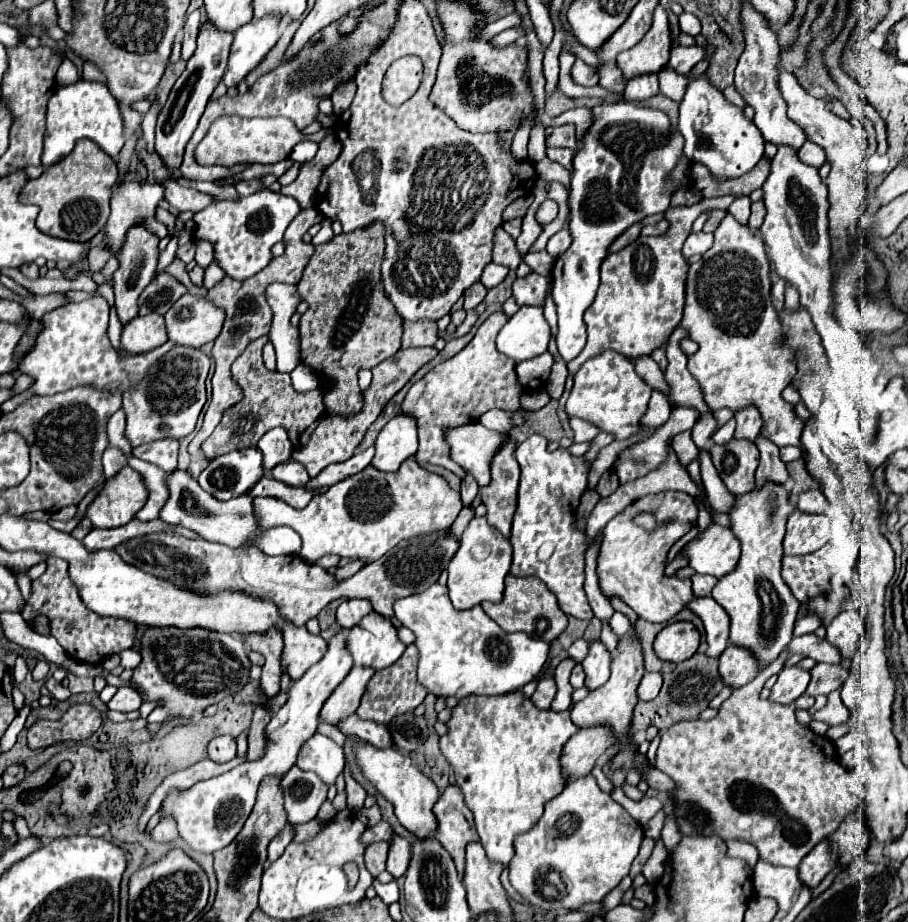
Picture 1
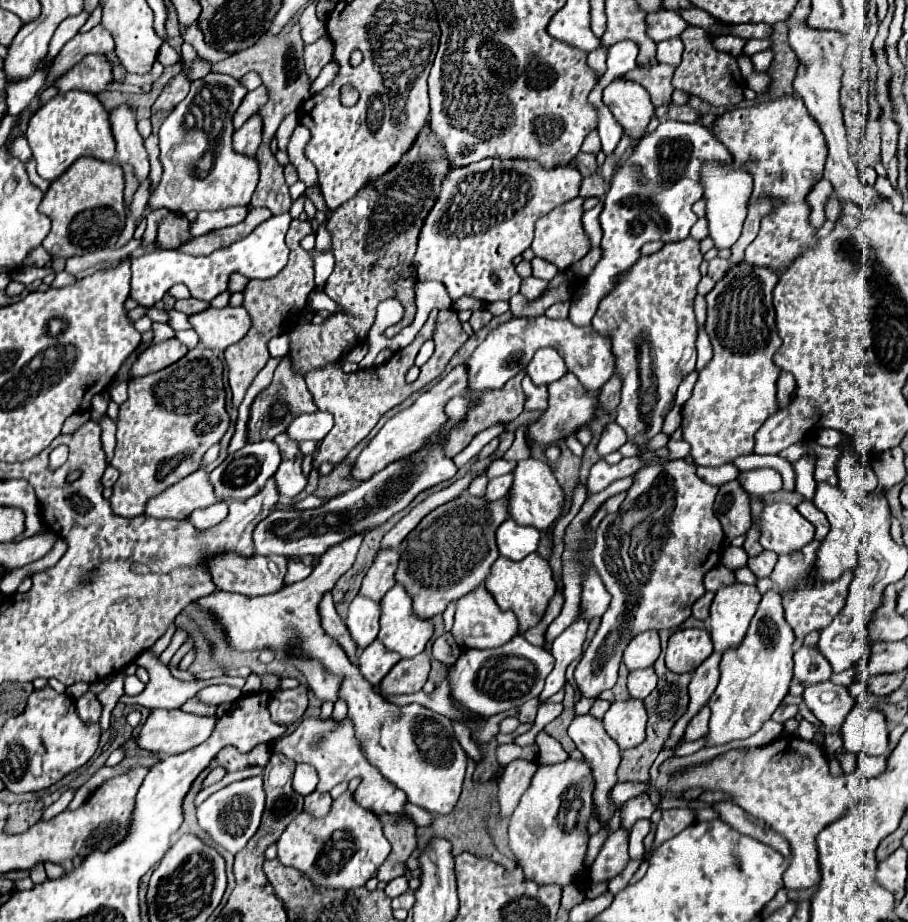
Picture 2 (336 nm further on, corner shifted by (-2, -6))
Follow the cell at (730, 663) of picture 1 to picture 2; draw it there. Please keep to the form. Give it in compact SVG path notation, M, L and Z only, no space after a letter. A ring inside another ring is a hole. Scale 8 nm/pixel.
M703 706L703 708L699 710L699 714L689 722L683 740L685 740L685 742L691 742L691 740L699 740L699 738L703 738L703 736L707 734L707 722L709 722L709 716L711 716L709 708Z

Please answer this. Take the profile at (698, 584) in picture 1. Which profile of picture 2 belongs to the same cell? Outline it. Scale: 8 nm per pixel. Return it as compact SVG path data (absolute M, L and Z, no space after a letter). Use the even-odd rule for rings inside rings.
M707 592L707 594L703 594L695 604L693 604L693 616L697 618L697 620L707 620L709 618L709 606L711 606L711 600L713 600L713 592Z

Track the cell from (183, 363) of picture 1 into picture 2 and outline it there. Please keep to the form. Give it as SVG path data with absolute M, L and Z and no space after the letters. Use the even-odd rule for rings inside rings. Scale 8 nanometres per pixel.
M203 346L189 350L179 362L141 378L129 380L129 398L119 408L117 424L117 446L113 468L121 472L119 480L113 486L113 496L109 498L113 514L121 518L135 518L145 514L145 504L151 496L161 494L165 488L177 484L193 470L197 472L203 464L205 452L217 444L227 432L231 422L229 412L225 410L225 388L223 388L223 364L221 360Z

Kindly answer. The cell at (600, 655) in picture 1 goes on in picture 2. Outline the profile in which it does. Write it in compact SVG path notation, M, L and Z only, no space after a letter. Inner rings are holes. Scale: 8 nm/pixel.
M589 714L575 716L575 720L569 726L569 736L575 742L577 750L583 754L583 758L591 764L591 772L593 772L593 778L595 778L593 812L595 812L597 820L601 822L601 826L605 828L607 822L613 818L613 814L617 810L617 806L611 800L611 788L613 788L613 784L617 784L617 768L619 768L619 762L621 762L621 750L615 744L615 740L607 736L607 732L603 728L603 722L593 718L593 716L589 716Z

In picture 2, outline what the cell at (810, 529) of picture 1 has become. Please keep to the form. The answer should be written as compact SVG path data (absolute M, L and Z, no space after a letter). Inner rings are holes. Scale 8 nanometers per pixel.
M785 502L767 504L761 510L759 530L761 546L775 554L789 554L801 550L815 536L813 524L809 524L797 512L797 508Z

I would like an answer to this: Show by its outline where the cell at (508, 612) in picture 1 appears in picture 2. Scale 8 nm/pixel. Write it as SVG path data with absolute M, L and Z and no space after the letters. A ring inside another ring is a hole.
M535 552L519 562L513 562L505 556L497 558L487 580L485 580L485 588L495 598L495 602L499 604L501 610L515 612L515 616L519 620L519 630L525 632L527 628L535 626L543 618L545 608L555 594L555 580L553 580L553 572L551 572L549 562Z

